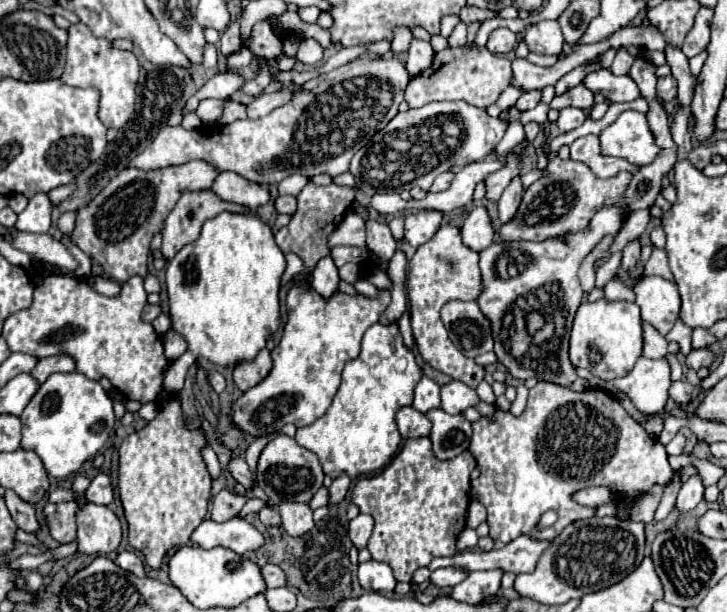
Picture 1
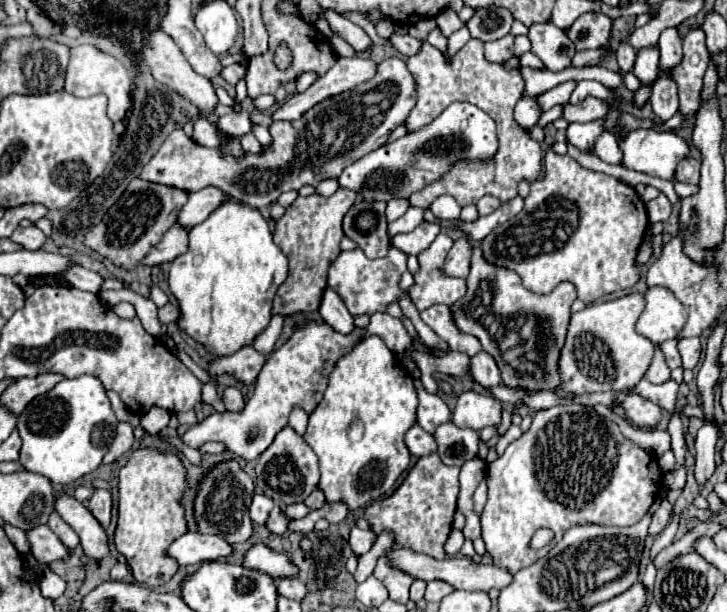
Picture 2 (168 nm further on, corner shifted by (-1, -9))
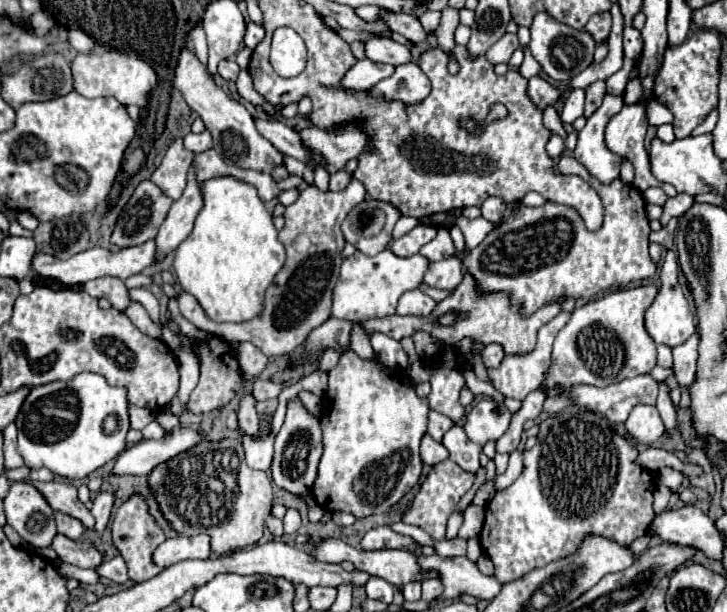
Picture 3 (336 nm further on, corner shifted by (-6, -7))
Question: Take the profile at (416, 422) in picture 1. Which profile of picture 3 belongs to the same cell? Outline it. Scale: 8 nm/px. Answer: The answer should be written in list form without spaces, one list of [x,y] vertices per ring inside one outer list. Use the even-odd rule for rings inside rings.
[[[429,434],[423,436],[423,440],[421,440],[421,460],[423,460],[425,464],[429,464],[429,466],[439,464],[439,462],[443,462],[447,456],[449,456],[449,454],[447,454],[447,448],[445,448],[441,442],[435,442]]]

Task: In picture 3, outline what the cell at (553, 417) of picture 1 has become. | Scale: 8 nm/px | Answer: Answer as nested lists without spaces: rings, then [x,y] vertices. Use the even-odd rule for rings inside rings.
[[[573,406],[573,410],[565,410],[557,416],[551,416],[547,420],[543,420],[539,424],[539,434],[537,434],[537,444],[529,450],[523,450],[523,472],[521,476],[505,490],[499,490],[493,500],[487,504],[487,514],[485,514],[485,524],[483,524],[483,532],[481,532],[481,546],[485,550],[485,554],[493,560],[495,564],[495,578],[501,582],[501,584],[507,584],[515,578],[521,578],[523,574],[531,572],[533,568],[541,568],[553,560],[559,560],[559,558],[565,558],[567,554],[571,554],[571,550],[575,550],[575,546],[579,546],[581,538],[587,536],[587,534],[603,534],[607,538],[615,538],[619,544],[631,544],[635,538],[647,534],[653,518],[655,518],[655,512],[653,512],[653,490],[655,490],[655,482],[657,482],[657,476],[643,468],[641,464],[637,464],[637,456],[639,456],[639,450],[637,446],[627,438],[627,436],[621,436],[617,434],[617,430],[609,424],[609,420],[599,414],[599,412],[589,412],[589,410],[579,410]]]

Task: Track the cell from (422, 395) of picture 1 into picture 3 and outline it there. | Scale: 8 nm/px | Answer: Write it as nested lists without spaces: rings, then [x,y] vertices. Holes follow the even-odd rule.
[[[429,410],[429,428],[427,428],[427,434],[431,434],[431,438],[435,438],[437,442],[441,442],[443,434],[453,426],[453,420],[447,418],[445,414],[441,412],[435,412],[435,410]]]

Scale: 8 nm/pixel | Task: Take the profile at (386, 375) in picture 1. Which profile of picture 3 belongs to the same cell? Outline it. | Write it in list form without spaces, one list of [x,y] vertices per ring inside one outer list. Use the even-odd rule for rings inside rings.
[[[347,350],[339,364],[329,370],[329,388],[327,388],[327,396],[323,396],[323,412],[321,412],[321,430],[323,430],[323,456],[321,456],[321,462],[319,462],[319,476],[317,476],[317,482],[311,490],[311,494],[315,496],[317,504],[325,510],[331,510],[331,512],[351,512],[355,518],[365,518],[365,516],[371,516],[371,514],[383,514],[387,512],[395,502],[399,502],[403,498],[405,492],[409,492],[417,482],[419,482],[419,476],[421,476],[421,458],[419,458],[419,442],[423,438],[423,434],[427,432],[427,410],[429,410],[429,402],[427,398],[419,398],[415,394],[415,386],[409,382],[409,376],[407,374],[397,374],[395,370],[383,366],[379,360],[371,358],[371,360],[363,360],[359,358],[353,350]]]

